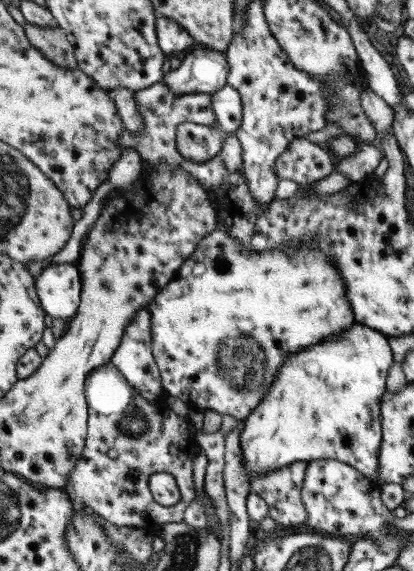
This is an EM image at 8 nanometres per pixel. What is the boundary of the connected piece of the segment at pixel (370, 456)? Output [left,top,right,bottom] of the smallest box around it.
[239,322,392,481]

